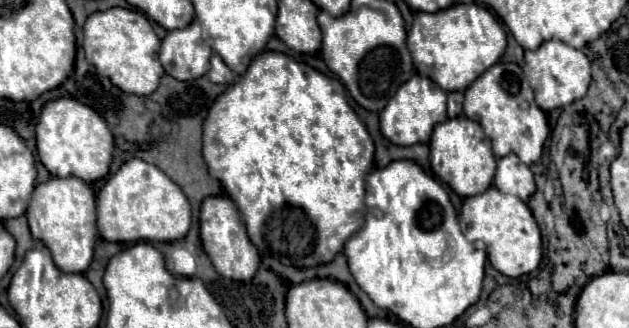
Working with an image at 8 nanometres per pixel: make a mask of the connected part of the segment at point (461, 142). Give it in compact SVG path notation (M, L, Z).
M458 116L438 124L430 138L430 164L434 174L438 174L458 196L476 196L490 188L496 172L496 156L490 142L484 142L486 134L482 126L466 116Z

